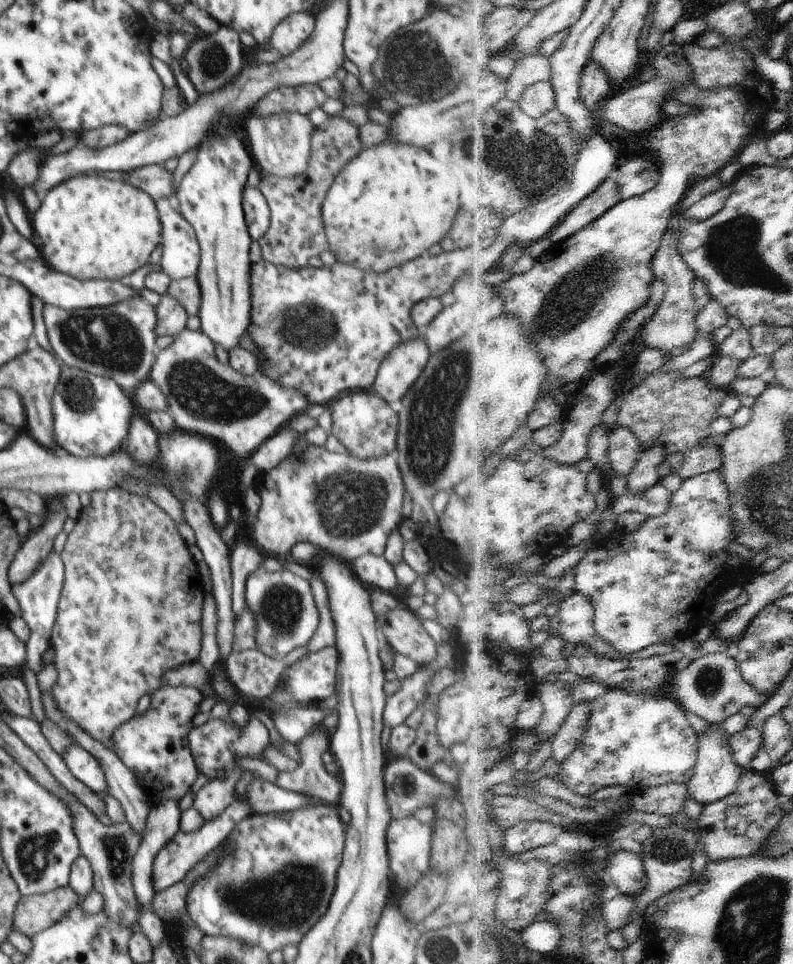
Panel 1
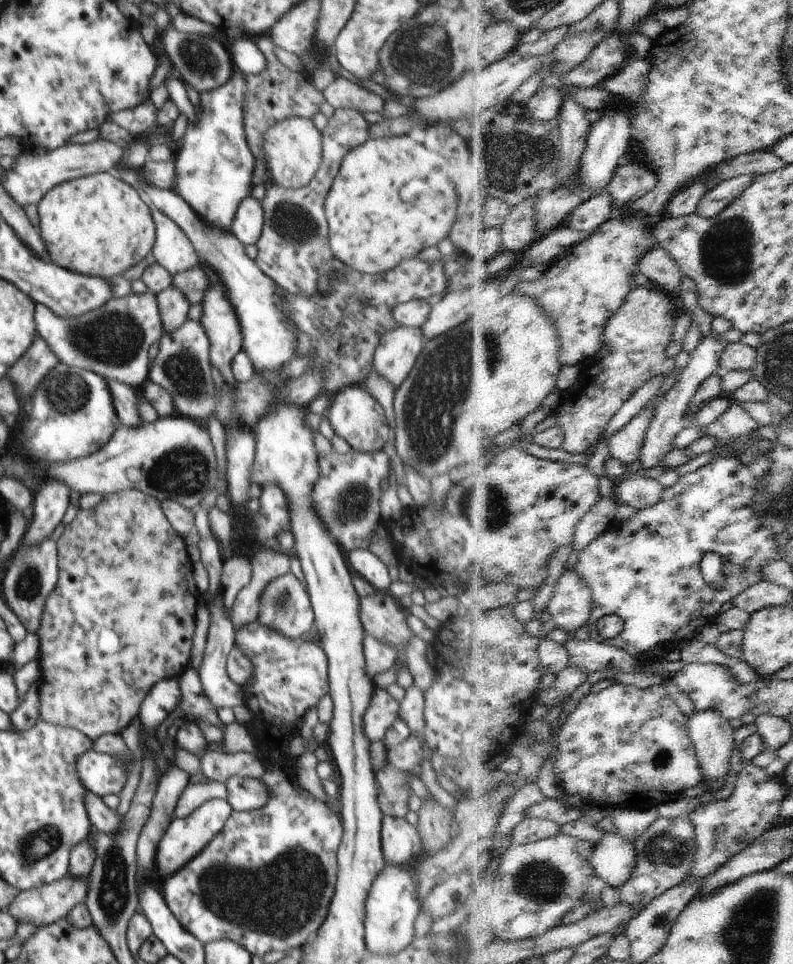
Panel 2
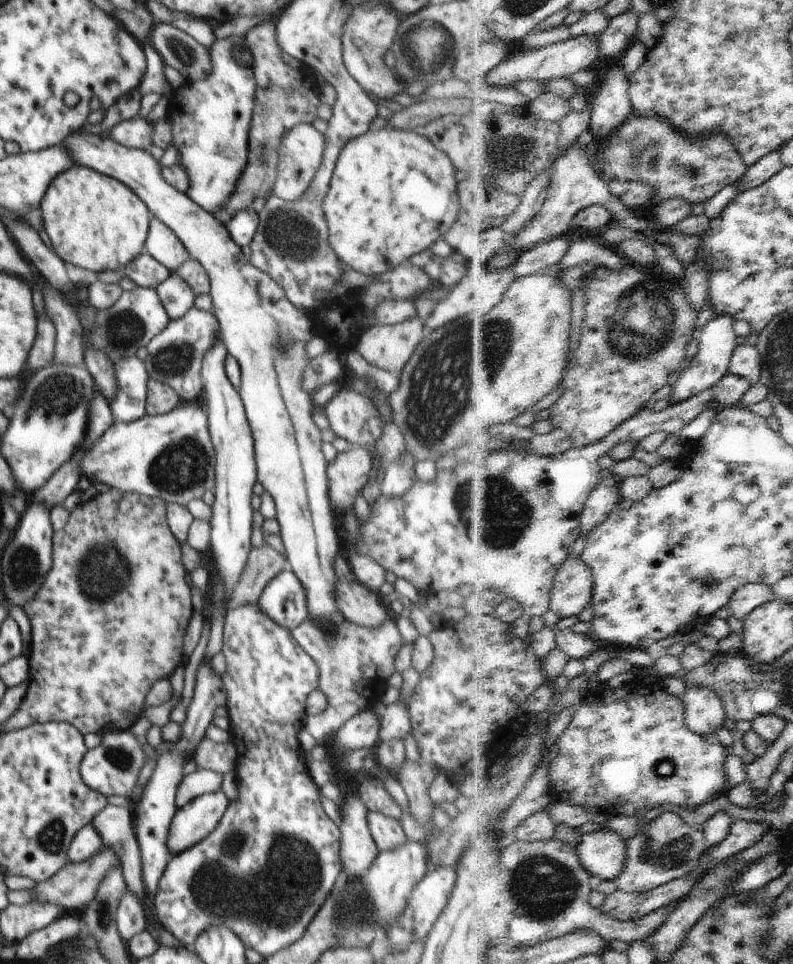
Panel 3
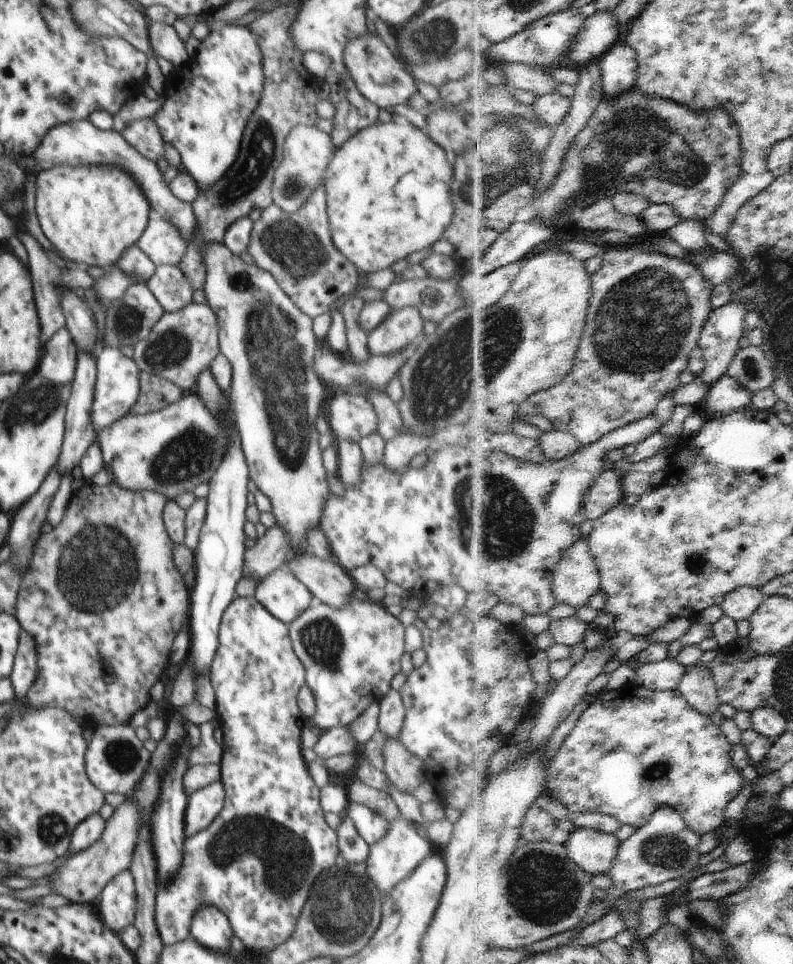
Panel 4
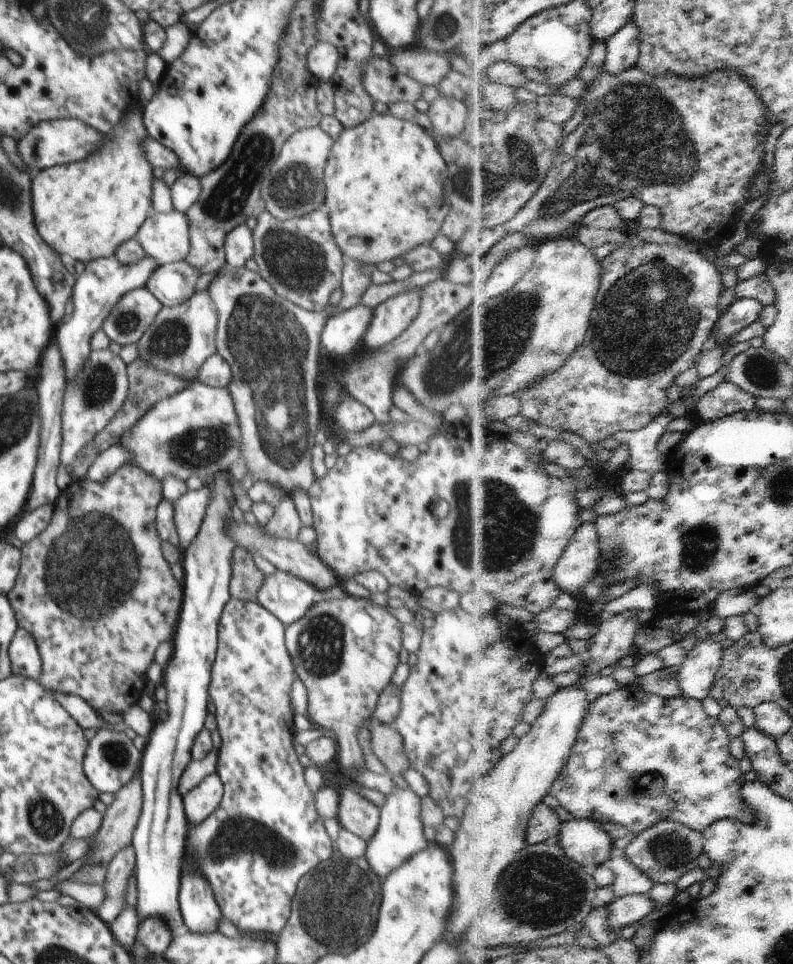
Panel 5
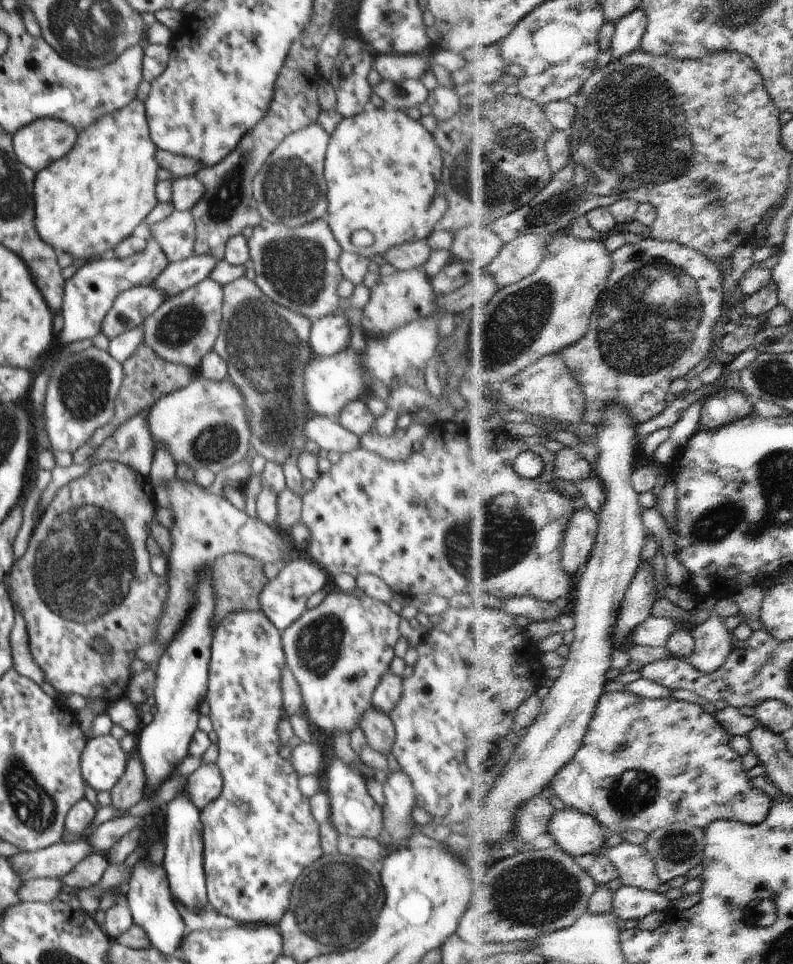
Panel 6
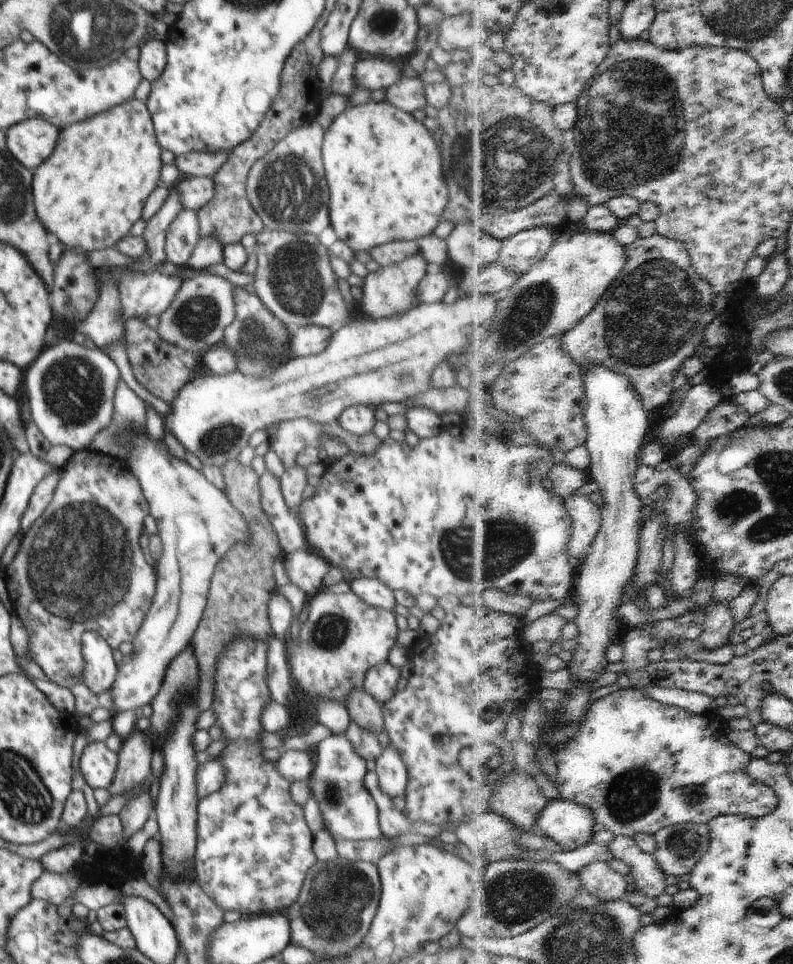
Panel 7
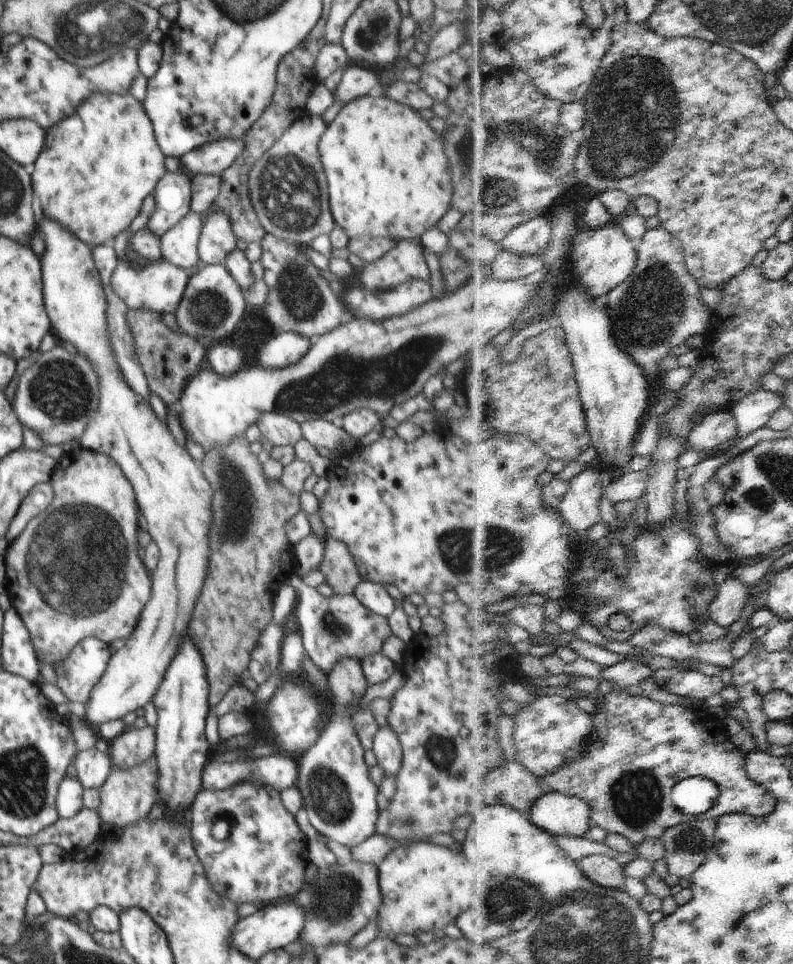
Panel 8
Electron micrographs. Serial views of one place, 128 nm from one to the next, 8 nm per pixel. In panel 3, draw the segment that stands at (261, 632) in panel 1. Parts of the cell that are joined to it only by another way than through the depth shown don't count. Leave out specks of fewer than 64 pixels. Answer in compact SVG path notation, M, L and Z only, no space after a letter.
M289 567L270 580L257 604L266 616L290 632L310 618L304 585Z

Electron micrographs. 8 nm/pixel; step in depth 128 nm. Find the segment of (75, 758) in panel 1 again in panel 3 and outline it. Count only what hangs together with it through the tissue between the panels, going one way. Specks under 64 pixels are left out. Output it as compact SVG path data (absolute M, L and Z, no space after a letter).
M130 730L105 732L102 744L94 749L87 749L82 759L79 771L82 780L92 790L103 794L105 797L125 796L130 797L137 783L141 768L145 765L145 752L143 746Z

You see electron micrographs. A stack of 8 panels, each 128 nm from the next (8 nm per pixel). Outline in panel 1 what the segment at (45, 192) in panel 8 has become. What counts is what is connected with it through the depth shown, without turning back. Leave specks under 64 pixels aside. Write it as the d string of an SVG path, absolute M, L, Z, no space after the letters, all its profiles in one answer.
M95 173L73 176L52 187L34 212L31 228L40 240L38 251L46 264L80 280L126 280L132 272L149 262L153 250L161 242L162 232L155 200L149 194L128 181L111 180Z

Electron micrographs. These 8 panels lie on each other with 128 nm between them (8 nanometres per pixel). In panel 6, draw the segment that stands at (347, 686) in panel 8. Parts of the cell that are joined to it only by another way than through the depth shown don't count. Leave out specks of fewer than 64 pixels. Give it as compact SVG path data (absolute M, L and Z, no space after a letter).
M371 707L363 714L359 727L364 731L368 744L387 757L393 752L396 731L388 714Z

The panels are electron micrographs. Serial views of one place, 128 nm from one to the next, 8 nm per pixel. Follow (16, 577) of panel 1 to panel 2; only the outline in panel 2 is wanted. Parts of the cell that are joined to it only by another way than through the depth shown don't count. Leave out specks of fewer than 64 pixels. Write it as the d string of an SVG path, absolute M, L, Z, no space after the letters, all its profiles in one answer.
M46 482L40 486L34 498L34 520L24 534L24 540L20 540L20 546L38 547L54 532L68 510L68 494L71 492L58 482Z

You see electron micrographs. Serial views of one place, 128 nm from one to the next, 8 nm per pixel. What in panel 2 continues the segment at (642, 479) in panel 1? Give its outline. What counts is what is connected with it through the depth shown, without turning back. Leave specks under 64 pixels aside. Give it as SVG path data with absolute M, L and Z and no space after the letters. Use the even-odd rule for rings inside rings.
M714 331L713 336L702 338L700 345L695 351L690 354L690 362L682 374L679 376L678 382L674 387L666 394L667 400L664 401L663 405L657 408L654 420L652 421L647 441L642 451L641 473L646 470L650 472L657 466L660 466L666 460L668 454L675 449L675 440L679 437L679 434L683 432L689 425L687 420L692 400L699 392L699 388L703 385L703 382L710 378L721 366L723 360L724 351L730 344L724 341L724 336ZM716 337L716 338L711 338Z

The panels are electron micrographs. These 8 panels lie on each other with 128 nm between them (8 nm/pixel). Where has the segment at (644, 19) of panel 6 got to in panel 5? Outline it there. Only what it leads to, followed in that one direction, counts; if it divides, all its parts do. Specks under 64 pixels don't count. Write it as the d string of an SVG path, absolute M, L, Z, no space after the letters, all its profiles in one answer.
M629 22L615 37L608 42L608 56L605 70L619 75L639 66L641 57L641 38L639 26Z

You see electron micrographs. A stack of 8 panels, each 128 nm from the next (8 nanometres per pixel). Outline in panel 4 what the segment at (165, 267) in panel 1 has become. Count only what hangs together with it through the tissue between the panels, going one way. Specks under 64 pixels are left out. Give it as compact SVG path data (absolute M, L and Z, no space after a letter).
M151 216L142 236L135 243L155 266L177 266L187 250L186 240L172 224Z

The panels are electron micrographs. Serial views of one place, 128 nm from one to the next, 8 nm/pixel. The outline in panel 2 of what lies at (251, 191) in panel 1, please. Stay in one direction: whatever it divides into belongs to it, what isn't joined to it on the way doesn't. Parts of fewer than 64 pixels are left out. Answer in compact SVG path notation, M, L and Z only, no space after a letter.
M250 194L239 204L231 232L243 245L256 244L262 234L264 217L261 201Z

